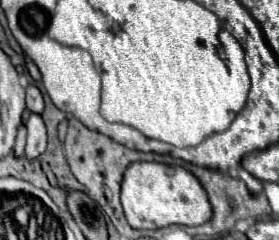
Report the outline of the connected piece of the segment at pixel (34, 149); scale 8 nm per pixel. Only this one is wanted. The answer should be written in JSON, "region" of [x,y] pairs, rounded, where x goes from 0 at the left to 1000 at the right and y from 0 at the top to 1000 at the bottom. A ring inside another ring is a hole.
{"region":[[[111,475],[97,500],[97,608],[90,608],[90,650],[97,658],[133,658],[140,642],[161,633],[168,608],[168,550],[154,492],[140,475]]]}

